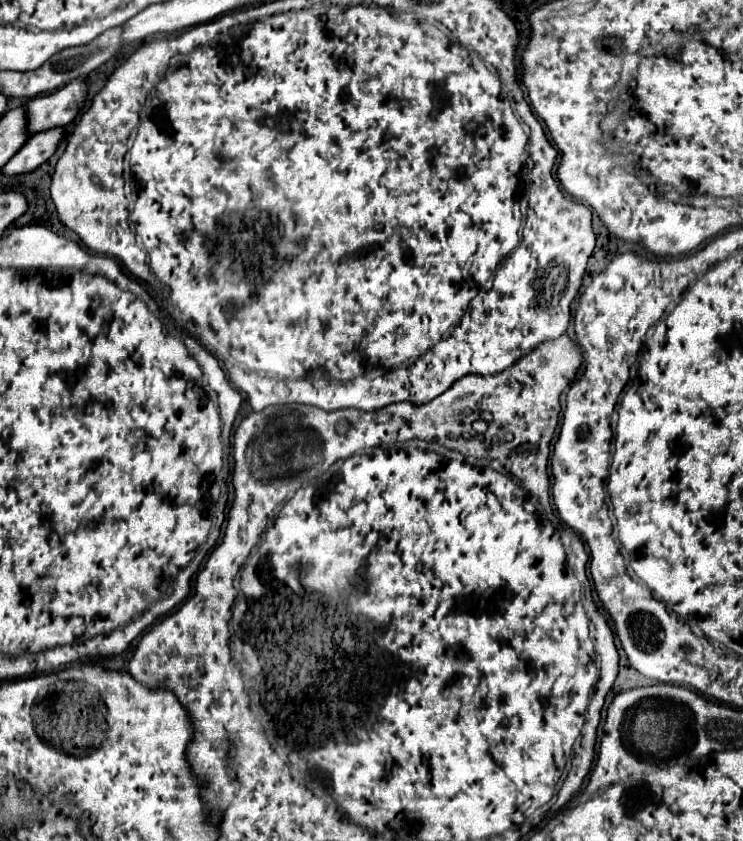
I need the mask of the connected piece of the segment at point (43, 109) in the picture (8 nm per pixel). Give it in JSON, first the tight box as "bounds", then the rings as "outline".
{"bounds":[26,78,86,134],"outline":[[[76,78],[68,86],[48,94],[30,98],[26,108],[26,130],[28,134],[38,134],[48,128],[66,126],[76,118],[76,112],[86,100],[86,80]]]}

